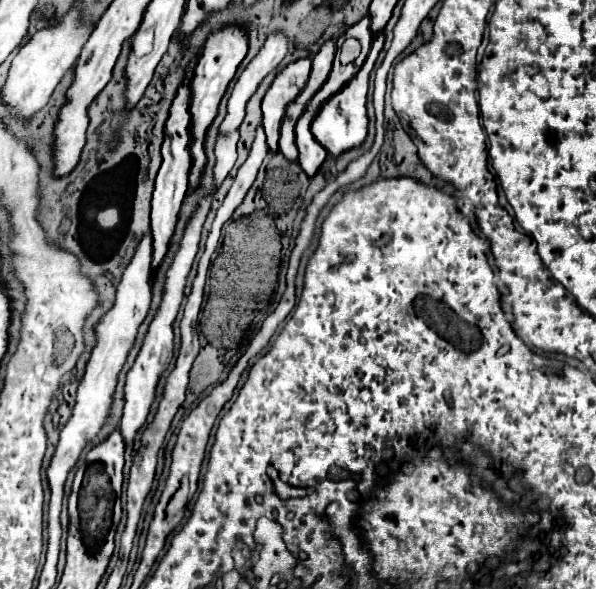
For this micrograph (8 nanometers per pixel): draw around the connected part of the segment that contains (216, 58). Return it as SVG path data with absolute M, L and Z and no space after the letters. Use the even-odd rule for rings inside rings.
M226 28L218 34L212 34L206 40L206 48L202 58L198 60L196 68L194 68L194 78L190 82L190 114L192 114L192 144L190 144L190 154L192 154L192 168L190 168L190 186L198 188L200 180L202 180L202 172L206 168L206 150L204 150L204 140L206 140L206 132L212 124L212 120L218 114L218 104L230 84L230 80L234 78L238 64L244 60L248 50L248 40L242 28Z

